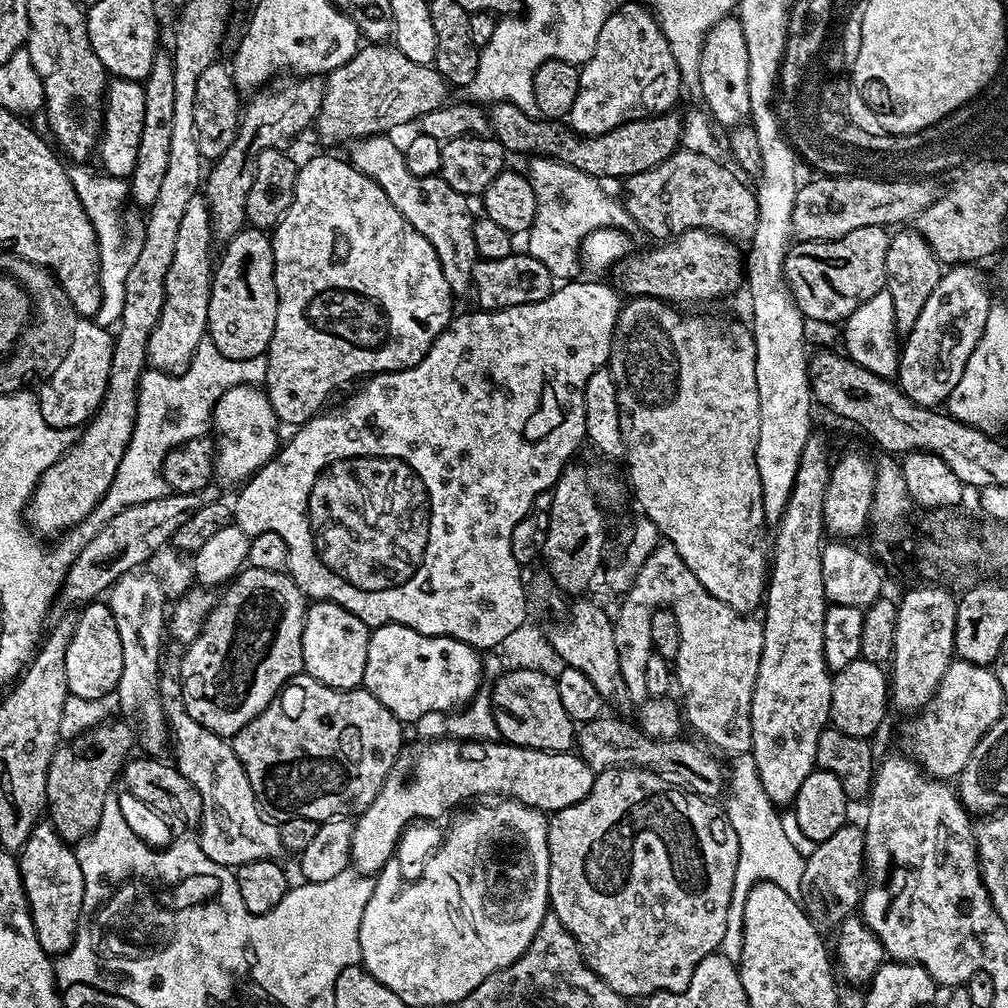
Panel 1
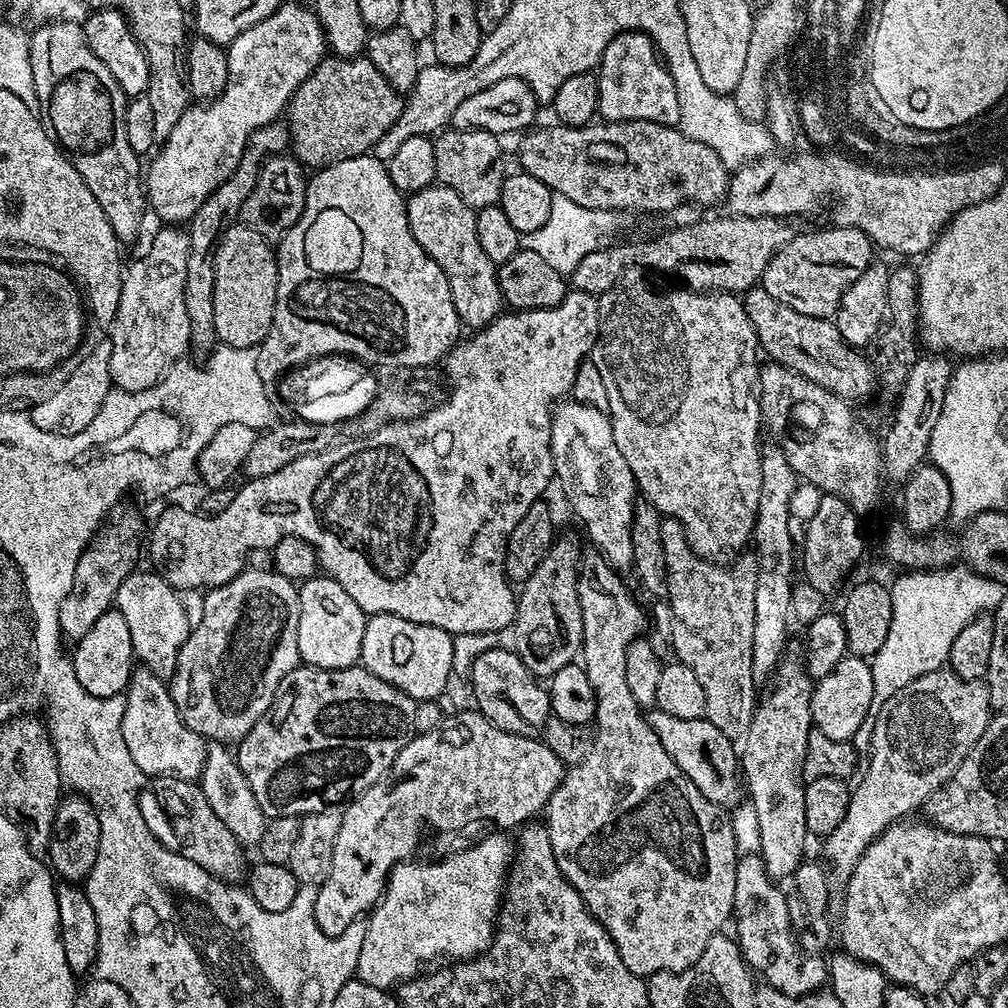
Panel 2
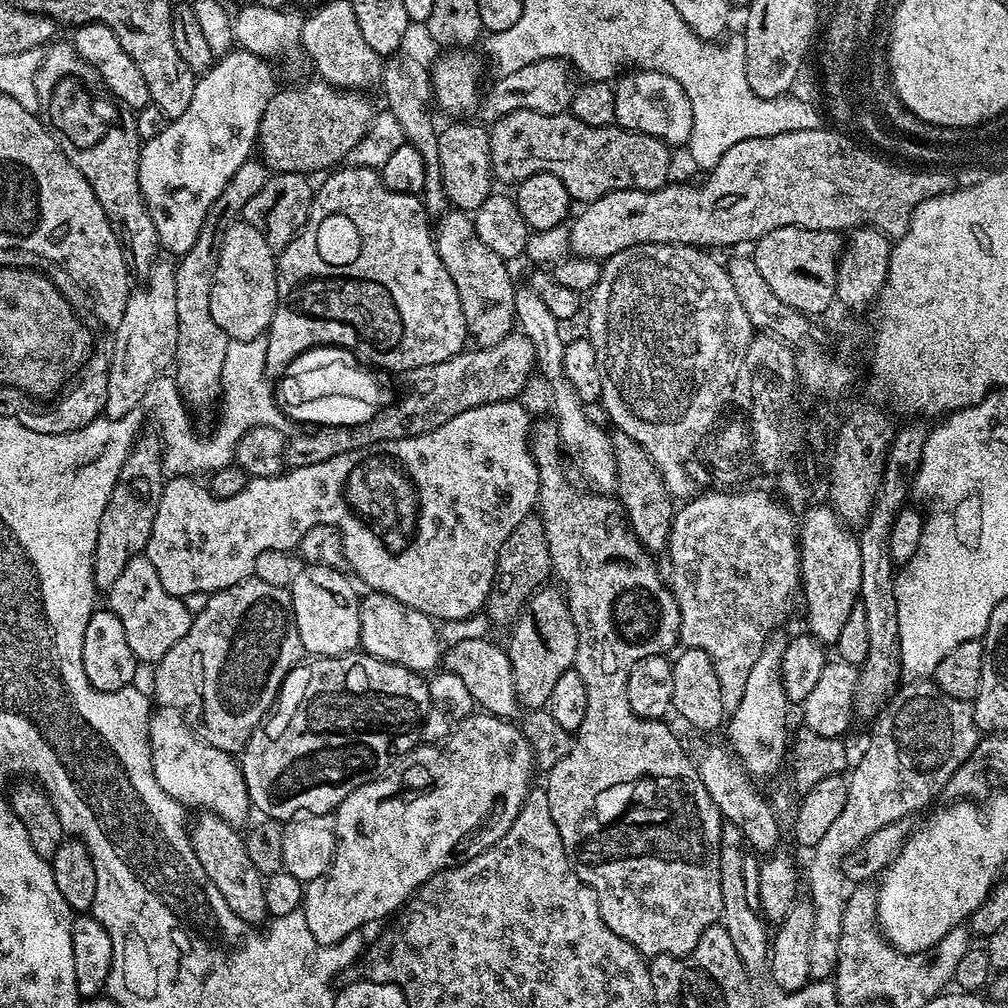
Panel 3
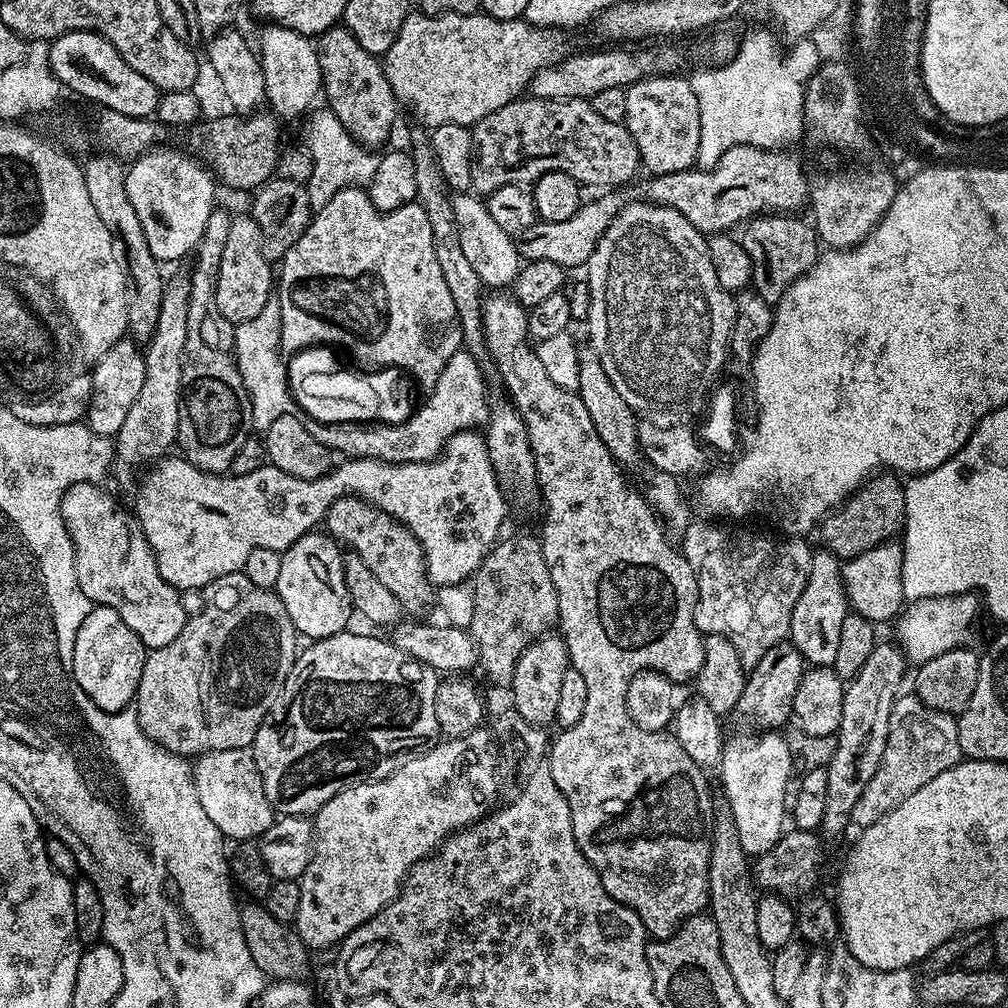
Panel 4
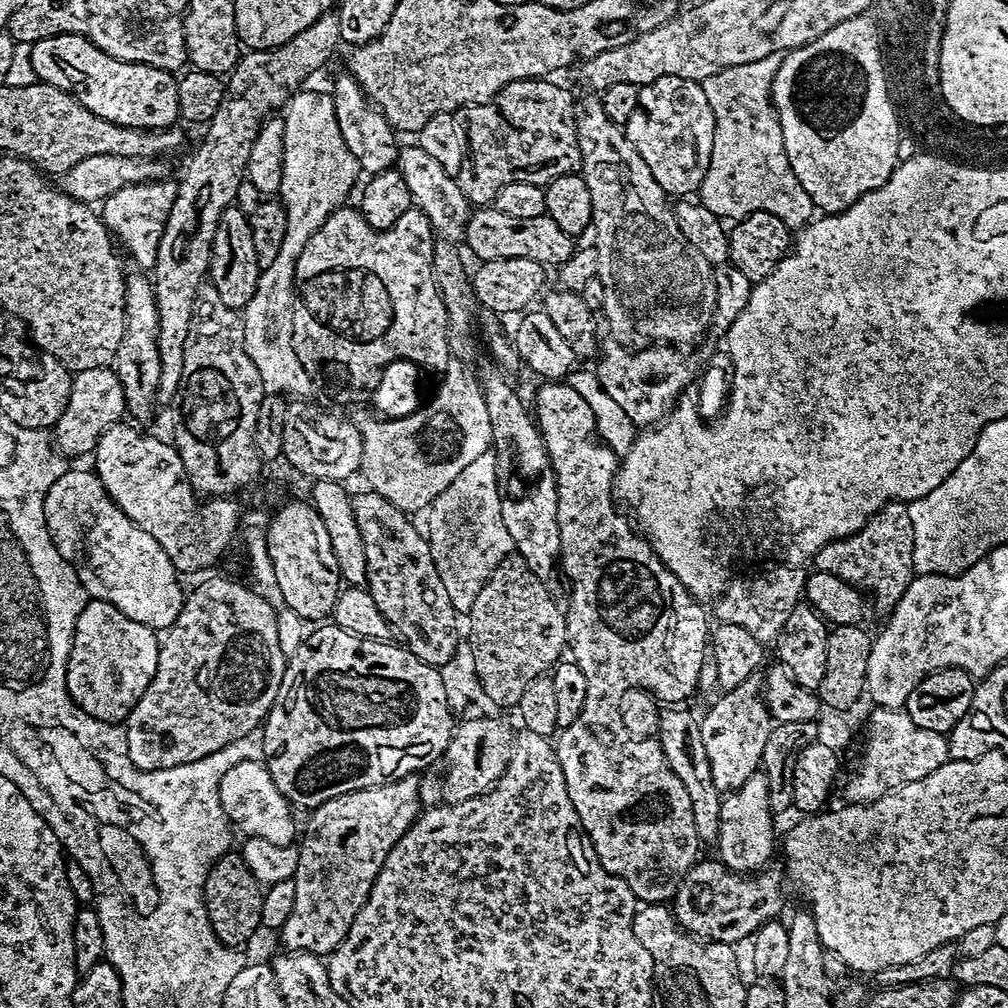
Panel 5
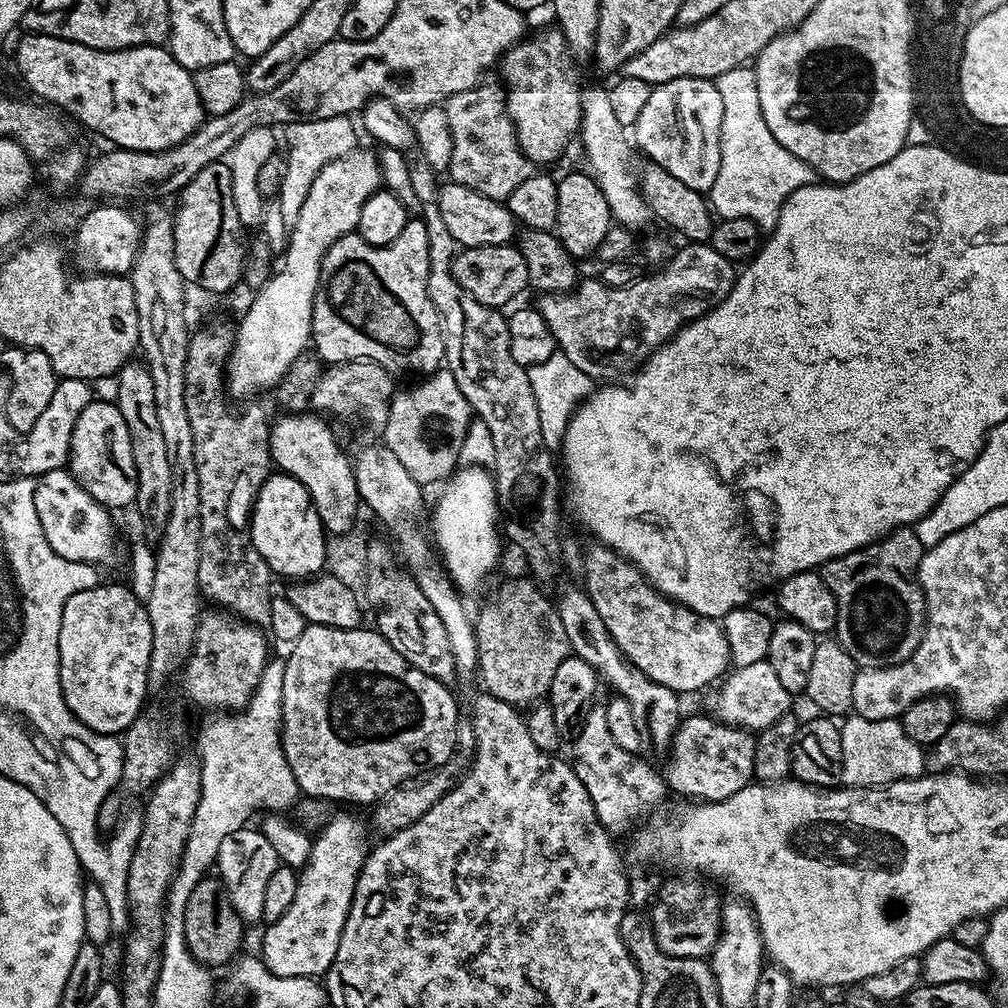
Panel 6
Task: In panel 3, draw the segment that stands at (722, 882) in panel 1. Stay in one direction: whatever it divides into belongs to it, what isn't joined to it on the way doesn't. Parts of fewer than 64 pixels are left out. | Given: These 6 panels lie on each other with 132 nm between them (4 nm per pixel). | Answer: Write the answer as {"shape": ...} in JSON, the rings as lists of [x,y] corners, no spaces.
{"shape":[[[555,419],[540,420],[531,425],[530,447],[532,457],[538,466],[540,475],[540,499],[538,501],[539,518],[544,523],[546,542],[550,546],[550,558],[555,579],[560,579],[563,591],[568,598],[568,609],[572,615],[574,626],[578,630],[578,650],[576,651],[576,663],[574,671],[582,674],[582,682],[586,682],[586,718],[582,718],[582,726],[574,733],[572,749],[558,766],[554,766],[546,774],[546,791],[550,798],[550,814],[554,814],[554,826],[558,826],[558,834],[562,838],[562,846],[568,855],[568,861],[572,869],[582,878],[586,886],[590,886],[598,897],[598,906],[602,910],[602,918],[618,938],[626,938],[630,946],[640,951],[641,956],[651,958],[653,956],[685,956],[698,946],[698,938],[706,929],[721,919],[723,914],[721,879],[719,877],[719,842],[722,834],[722,817],[714,802],[703,785],[699,770],[693,759],[688,758],[680,740],[664,725],[663,719],[647,720],[636,716],[634,710],[630,710],[630,698],[628,697],[628,672],[642,658],[651,656],[663,656],[671,653],[672,647],[677,647],[680,638],[680,611],[678,602],[674,598],[671,587],[660,577],[656,569],[653,553],[640,544],[639,538],[631,531],[628,519],[625,516],[624,507],[612,494],[593,494],[591,491],[579,492],[572,484],[564,481],[564,464],[557,423]]]}

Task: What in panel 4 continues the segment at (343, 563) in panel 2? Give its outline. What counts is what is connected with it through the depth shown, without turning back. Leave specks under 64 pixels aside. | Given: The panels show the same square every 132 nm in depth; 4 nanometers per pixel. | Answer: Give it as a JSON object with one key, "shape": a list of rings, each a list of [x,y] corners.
{"shape":[[[479,431],[456,432],[449,438],[448,445],[444,448],[443,452],[433,460],[391,464],[386,461],[348,458],[342,463],[345,464],[340,464],[337,468],[335,465],[335,467],[318,478],[303,480],[302,478],[294,478],[290,474],[286,474],[282,470],[271,466],[254,470],[254,474],[242,474],[241,476],[204,472],[201,468],[195,468],[189,460],[185,460],[183,455],[180,454],[169,454],[155,461],[155,463],[143,473],[143,475],[145,474],[144,481],[141,482],[140,489],[136,492],[134,515],[136,519],[140,521],[140,529],[144,531],[146,542],[156,554],[158,574],[162,574],[165,582],[177,590],[185,590],[184,588],[203,590],[208,584],[214,582],[215,579],[222,578],[223,575],[228,575],[231,572],[241,571],[250,552],[256,547],[261,547],[263,550],[276,551],[281,554],[284,553],[295,540],[313,531],[313,529],[323,521],[326,510],[334,501],[343,496],[358,496],[361,500],[371,504],[373,508],[380,508],[386,514],[390,514],[393,518],[399,520],[404,527],[409,528],[414,534],[414,538],[418,538],[418,542],[424,551],[424,560],[428,563],[428,579],[436,586],[463,585],[465,583],[464,579],[466,579],[467,576],[468,579],[475,577],[476,572],[480,569],[480,563],[484,561],[484,555],[492,549],[493,544],[495,544],[497,540],[501,539],[502,531],[500,532],[500,527],[503,526],[504,519],[507,518],[508,512],[510,513],[510,504],[506,499],[506,493],[501,485],[500,479],[496,476],[494,466],[490,462],[490,454],[488,453],[487,446],[484,444],[484,436],[481,435]]]}

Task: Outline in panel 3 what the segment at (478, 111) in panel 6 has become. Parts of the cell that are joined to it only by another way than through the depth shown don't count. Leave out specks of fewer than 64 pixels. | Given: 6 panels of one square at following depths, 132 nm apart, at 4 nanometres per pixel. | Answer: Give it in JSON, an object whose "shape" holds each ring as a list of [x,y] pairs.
{"shape":[[[514,110],[514,114],[491,121],[488,137],[493,177],[509,186],[530,178],[530,174],[549,172],[554,178],[562,178],[562,186],[566,186],[573,201],[591,202],[607,192],[627,188],[658,190],[670,180],[669,145],[619,126],[586,126],[586,122],[578,122],[568,112],[538,114],[534,110]]]}

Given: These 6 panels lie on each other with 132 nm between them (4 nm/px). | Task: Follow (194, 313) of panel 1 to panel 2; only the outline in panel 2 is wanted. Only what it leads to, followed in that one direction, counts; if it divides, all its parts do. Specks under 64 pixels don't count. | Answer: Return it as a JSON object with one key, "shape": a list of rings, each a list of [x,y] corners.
{"shape":[[[160,226],[152,236],[152,245],[124,270],[122,294],[118,302],[118,314],[110,325],[110,378],[115,387],[124,392],[137,392],[154,386],[165,372],[189,351],[190,316],[186,314],[186,254],[190,254],[187,231],[180,226]]]}

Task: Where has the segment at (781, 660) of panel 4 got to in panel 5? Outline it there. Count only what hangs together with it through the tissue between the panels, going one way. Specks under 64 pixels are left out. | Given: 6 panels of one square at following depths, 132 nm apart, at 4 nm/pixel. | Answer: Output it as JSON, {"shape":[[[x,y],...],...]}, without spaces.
{"shape":[[[759,675],[746,678],[742,686],[720,694],[708,708],[705,716],[699,717],[702,747],[710,760],[710,775],[714,786],[721,794],[738,790],[746,778],[760,768],[762,750],[766,750],[766,738],[774,727],[772,715],[762,699],[762,680]]]}

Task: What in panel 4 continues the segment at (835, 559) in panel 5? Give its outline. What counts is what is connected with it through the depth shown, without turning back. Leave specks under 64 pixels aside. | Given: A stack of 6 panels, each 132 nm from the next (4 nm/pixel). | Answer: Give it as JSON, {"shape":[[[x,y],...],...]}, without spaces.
{"shape":[[[881,470],[869,476],[843,504],[829,512],[820,521],[818,533],[824,539],[823,547],[843,562],[899,537],[903,527],[904,484],[895,471]]]}

